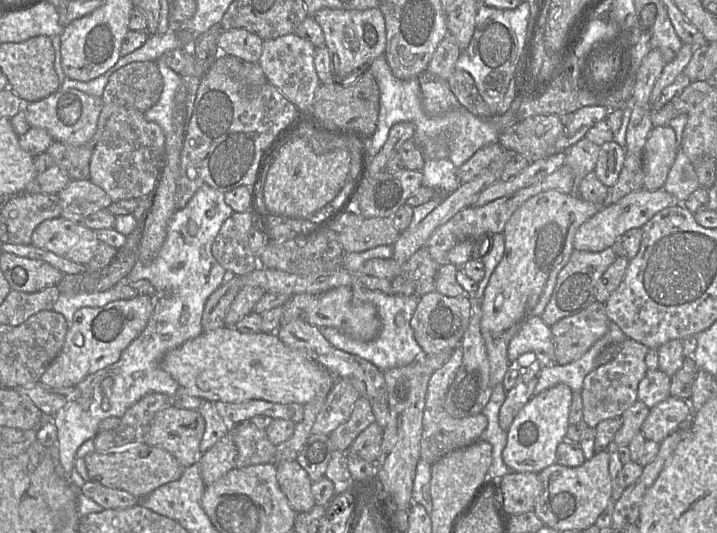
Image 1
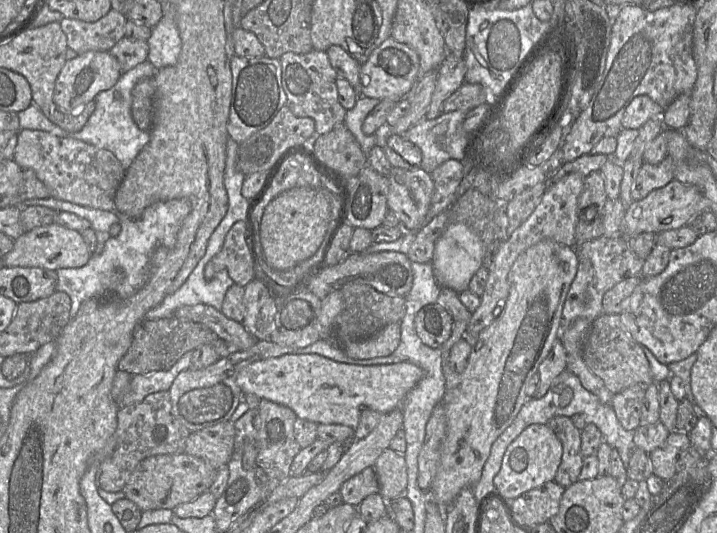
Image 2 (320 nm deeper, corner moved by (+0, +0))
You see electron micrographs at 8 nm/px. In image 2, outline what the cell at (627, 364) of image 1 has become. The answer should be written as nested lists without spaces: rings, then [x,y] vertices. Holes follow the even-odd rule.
[[[636,384],[613,395],[612,407],[624,429],[635,431],[640,426],[646,388],[644,385]]]

